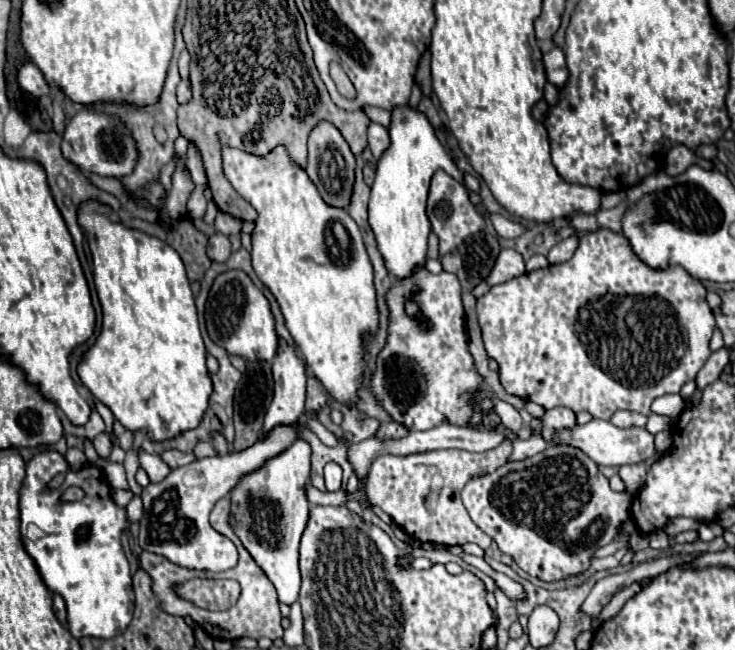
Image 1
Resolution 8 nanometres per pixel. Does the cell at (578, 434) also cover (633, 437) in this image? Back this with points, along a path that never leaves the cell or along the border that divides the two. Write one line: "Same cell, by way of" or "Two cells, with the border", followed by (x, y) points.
Same cell, by way of (614, 432)

